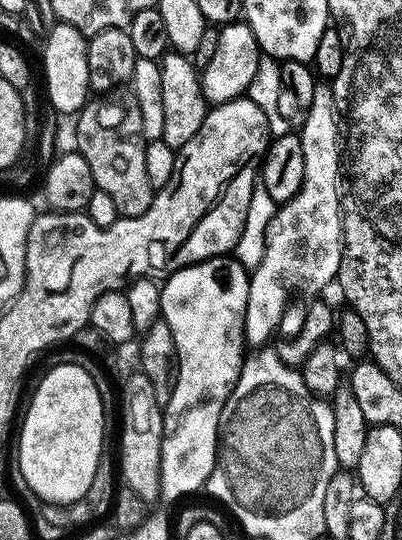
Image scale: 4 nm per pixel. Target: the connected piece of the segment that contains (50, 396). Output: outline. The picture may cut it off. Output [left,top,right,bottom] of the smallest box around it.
[19,365,105,504]

